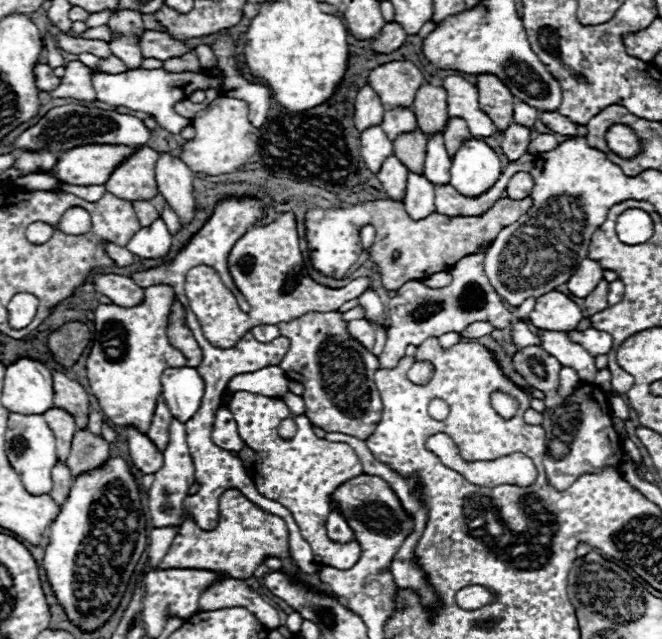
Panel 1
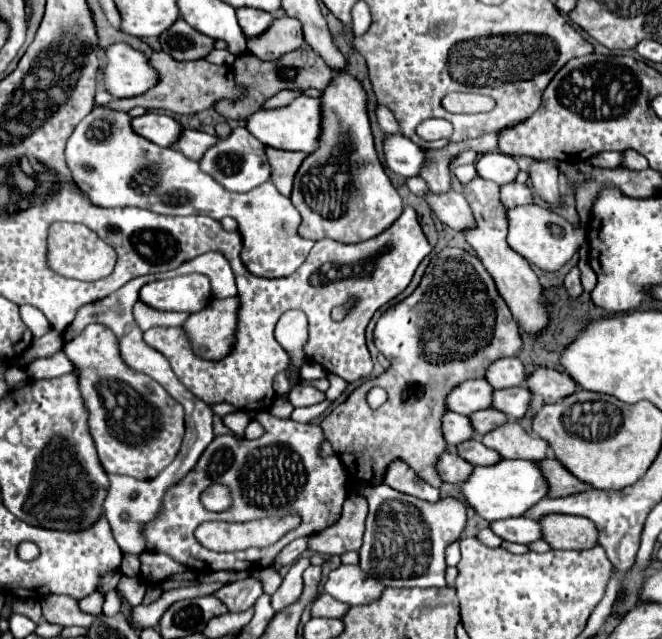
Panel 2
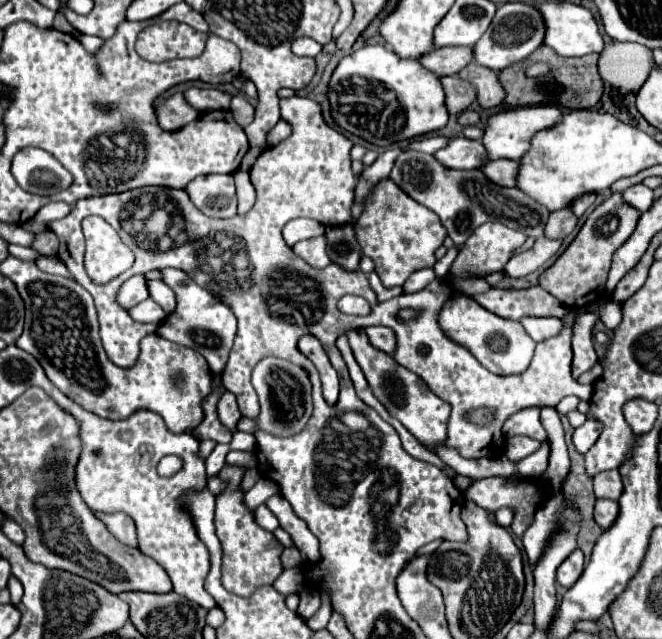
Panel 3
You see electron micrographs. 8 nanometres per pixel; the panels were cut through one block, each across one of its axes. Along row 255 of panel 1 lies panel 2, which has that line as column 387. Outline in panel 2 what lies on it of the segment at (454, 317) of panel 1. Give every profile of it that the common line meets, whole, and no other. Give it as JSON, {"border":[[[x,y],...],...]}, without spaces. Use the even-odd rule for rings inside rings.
{"border":[[[392,462],[392,466],[388,466],[388,474],[384,476],[384,482],[402,494],[410,494],[410,496],[422,498],[426,502],[440,500],[438,488],[432,488],[426,482],[422,482],[420,478],[416,478],[416,474],[404,462]]]}

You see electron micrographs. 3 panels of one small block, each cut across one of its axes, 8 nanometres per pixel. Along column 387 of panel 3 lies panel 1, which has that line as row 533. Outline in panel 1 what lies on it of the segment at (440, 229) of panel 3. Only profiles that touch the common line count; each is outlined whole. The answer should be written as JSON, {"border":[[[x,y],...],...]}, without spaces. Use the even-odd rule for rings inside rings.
{"border":[[[230,488],[220,496],[220,522],[214,530],[200,530],[192,520],[186,520],[180,528],[178,536],[172,540],[172,546],[168,554],[158,564],[160,570],[166,568],[202,568],[202,570],[214,570],[214,572],[226,572],[232,578],[246,580],[254,574],[254,570],[264,562],[266,556],[278,556],[284,562],[284,572],[304,576],[296,564],[288,558],[288,530],[282,518],[270,516],[262,512],[258,506],[250,504],[242,492],[236,488]]]}

